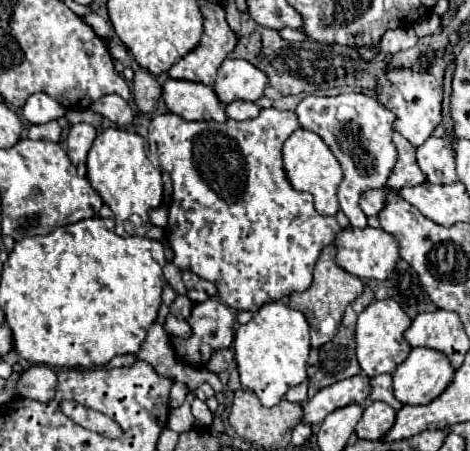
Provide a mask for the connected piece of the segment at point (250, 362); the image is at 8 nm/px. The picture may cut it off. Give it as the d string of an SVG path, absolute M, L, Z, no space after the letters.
M281 301L265 303L255 317L237 327L235 333L235 361L243 389L253 391L263 407L277 405L285 393L307 379L309 359L309 323L305 315Z

